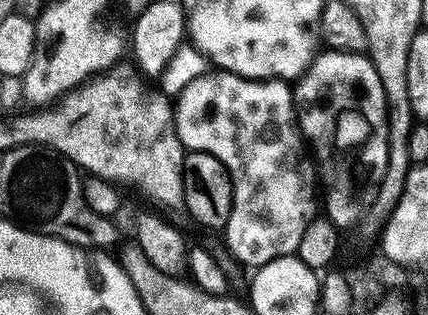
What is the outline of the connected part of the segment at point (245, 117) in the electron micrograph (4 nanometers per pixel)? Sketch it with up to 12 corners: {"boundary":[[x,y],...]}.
{"boundary":[[211,70],[176,96],[187,151],[234,186],[250,269],[319,214],[291,84]]}

